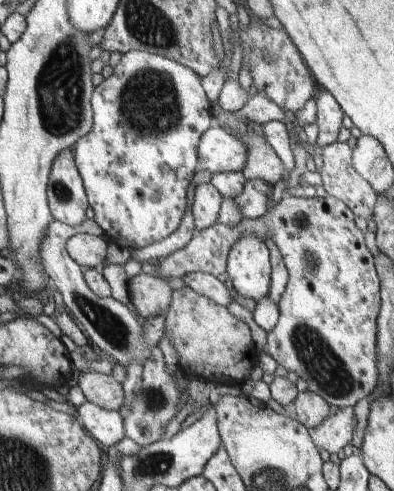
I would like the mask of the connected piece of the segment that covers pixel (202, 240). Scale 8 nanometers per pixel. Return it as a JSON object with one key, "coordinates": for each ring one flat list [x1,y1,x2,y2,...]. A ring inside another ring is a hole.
{"coordinates":[[283,195,280,201,273,206,273,209,268,211,259,223,254,222,251,218,244,217,236,226,226,226,224,223,216,223,206,230,196,232,192,237,192,240,176,252,173,252,168,257,165,257,158,263,158,272,160,278,168,277,183,277,191,272,204,271,208,274,215,274,220,276,227,272,228,257,231,248,244,236,256,234,263,239,272,239,274,246,277,246,278,252,282,257,283,263,287,270,287,281,285,284,284,292,280,295,277,309,279,312,276,324,274,328,267,333,266,352,268,352,272,358,280,364,282,368,285,368,287,372,294,372,296,376,302,378,307,384,307,390,312,391,314,394,320,395,333,410,352,407,360,398,368,396,370,392,375,388,377,368,374,366,374,336,378,336,378,327,374,324,374,318,378,318,378,279,372,266,372,255,366,248,364,240,362,240,362,232,354,226,352,222,352,212,348,210,348,207,340,202,337,198,327,195,325,198,314,197,312,199,306,199,301,197,291,197,290,195]]}

